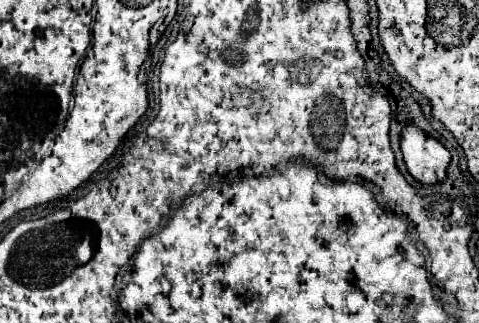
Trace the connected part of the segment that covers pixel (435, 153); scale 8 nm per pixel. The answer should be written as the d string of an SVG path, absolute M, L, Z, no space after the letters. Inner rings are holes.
M406 124L402 128L400 146L408 172L422 184L436 184L446 178L450 152L432 136L424 134L418 126Z

